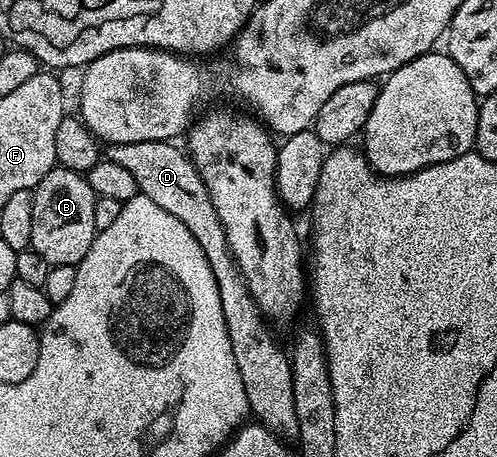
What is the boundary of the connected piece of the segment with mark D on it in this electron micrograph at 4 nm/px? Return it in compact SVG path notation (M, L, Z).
M173 141L119 143L108 146L107 159L111 163L119 163L119 167L123 167L135 178L137 192L140 196L151 199L151 203L163 207L163 211L171 211L171 215L178 220L181 227L191 231L191 235L195 235L195 243L199 243L199 247L203 247L203 255L207 255L211 275L215 275L215 283L219 287L219 303L223 303L223 323L227 323L227 339L231 339L231 355L235 355L235 367L239 367L239 379L243 379L243 391L247 391L249 413L252 416L257 416L254 417L256 424L267 427L276 437L296 438L295 391L289 366L289 353L286 350L281 350L280 343L273 338L273 333L269 330L270 322L255 303L255 299L231 255L231 247L227 243L227 235L223 231L223 223L219 219L219 211L215 211L215 203L211 203L211 195L195 167L195 163L189 158L188 152L182 146L180 149Z

